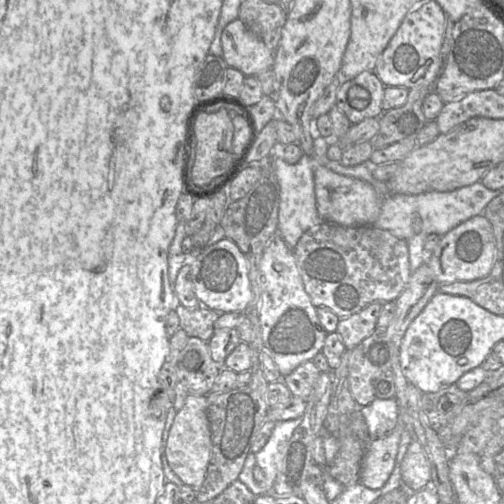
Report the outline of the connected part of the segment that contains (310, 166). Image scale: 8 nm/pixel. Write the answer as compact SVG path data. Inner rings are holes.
M313 118L311 120L311 134L314 138L314 150L311 156L303 154L300 160L295 164L289 164L281 157L274 159L274 171L280 185L277 233L283 238L291 250L293 250L301 236L307 230L323 222L317 210L314 183L314 171L316 166L323 165L338 174L354 177L368 183L371 183L371 180L374 179L369 167L370 162L347 167L339 165L338 161L330 160L326 154L325 137L321 136L317 130L315 120L316 119Z

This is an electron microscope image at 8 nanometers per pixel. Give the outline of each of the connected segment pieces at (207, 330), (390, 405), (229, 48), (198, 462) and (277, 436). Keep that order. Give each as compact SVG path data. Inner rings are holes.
M179 305L174 310L180 320L180 328L183 329L189 337L197 337L204 341L209 341L213 336L215 329L214 323L220 316L220 313L206 306L192 309Z
M375 398L369 405L361 408L361 414L367 426L370 440L375 440L377 433L390 433L398 422L399 407L395 398Z
M239 18L228 23L222 31L222 57L230 67L246 76L272 70L275 50L270 49L252 33Z
M189 394L174 418L165 448L169 466L181 481L198 492L211 458L211 439L207 418L207 396Z
M302 417L275 422L265 446L256 454L250 452L247 455L238 480L245 484L255 496L272 493L273 484L285 454L285 445L301 422ZM256 464L264 472L265 480L263 482L254 479L253 468Z

